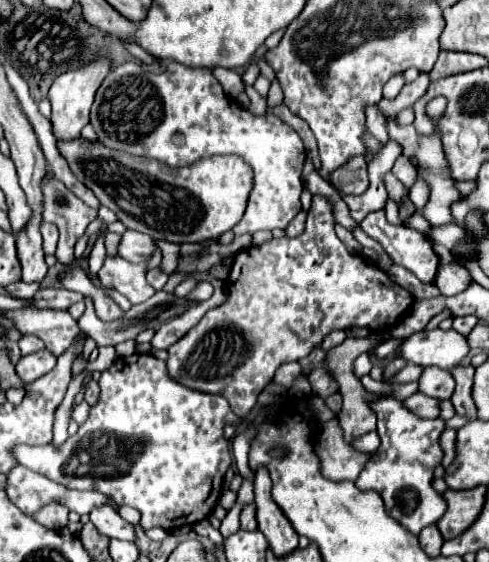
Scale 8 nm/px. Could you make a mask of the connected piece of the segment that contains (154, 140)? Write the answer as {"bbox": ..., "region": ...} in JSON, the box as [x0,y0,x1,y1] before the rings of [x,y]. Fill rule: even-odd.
{"bbox":[91,61,305,235],"region":[[[125,61],[103,79],[91,107],[91,125],[97,141],[105,147],[159,159],[169,167],[187,167],[213,155],[243,157],[255,173],[255,183],[247,211],[233,229],[235,235],[285,229],[301,211],[301,171],[305,163],[301,137],[279,117],[271,113],[257,117],[227,97],[211,69],[169,63],[165,73],[155,75],[143,71],[135,61]]]}

